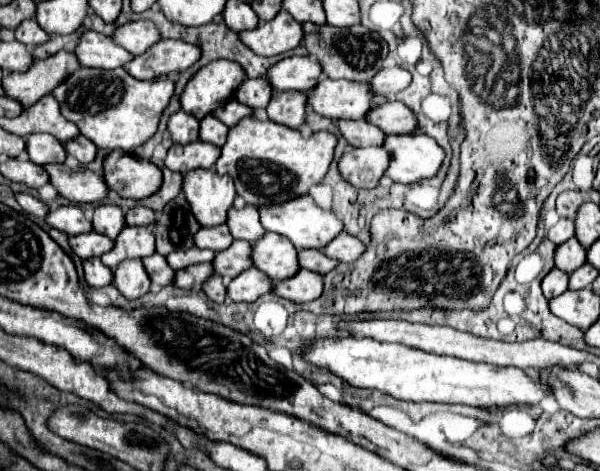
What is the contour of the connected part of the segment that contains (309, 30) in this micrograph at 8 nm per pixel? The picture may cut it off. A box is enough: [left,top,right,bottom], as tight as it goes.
[304,23,388,83]

